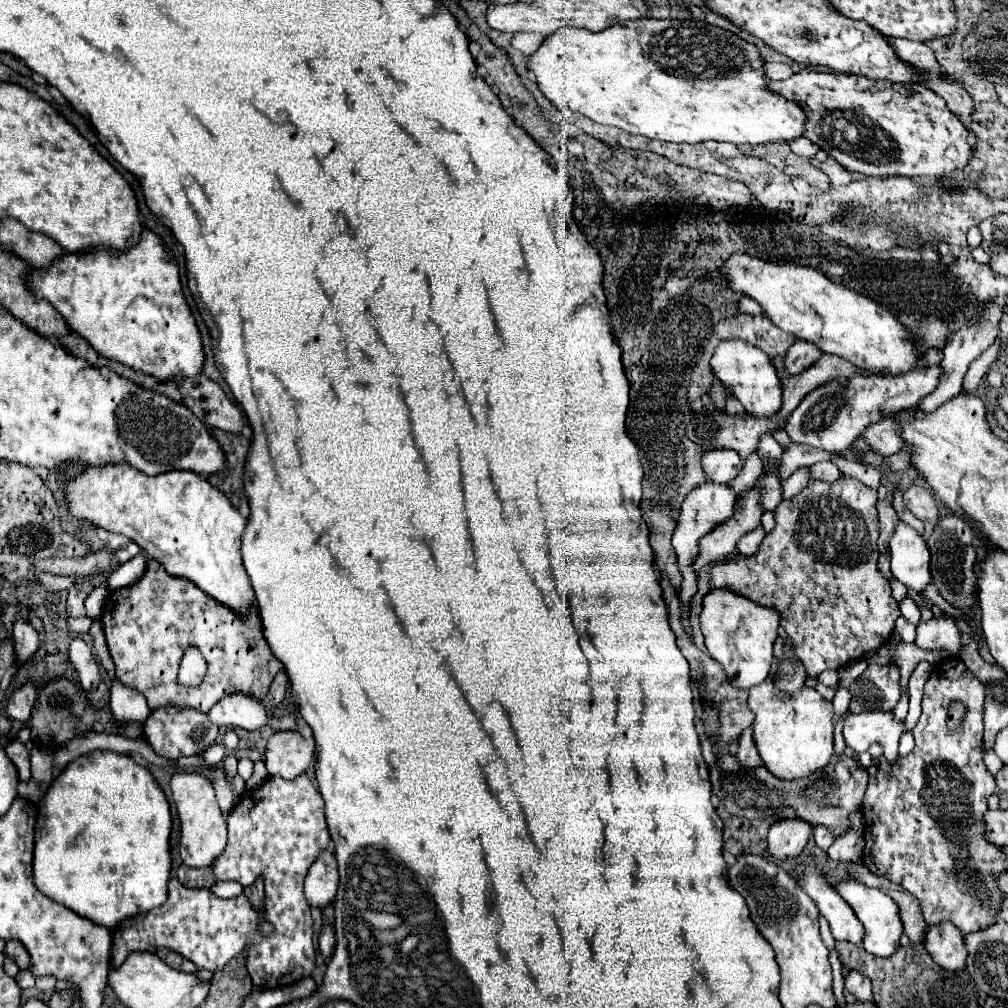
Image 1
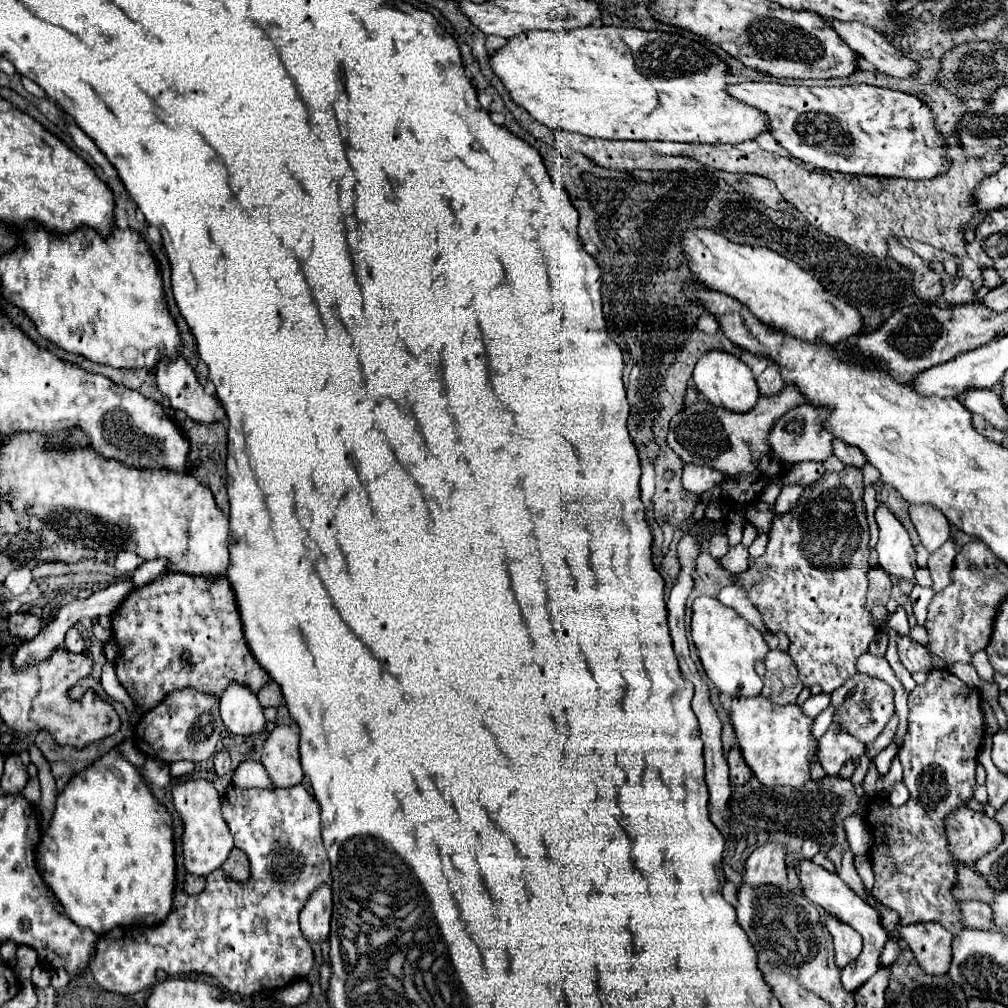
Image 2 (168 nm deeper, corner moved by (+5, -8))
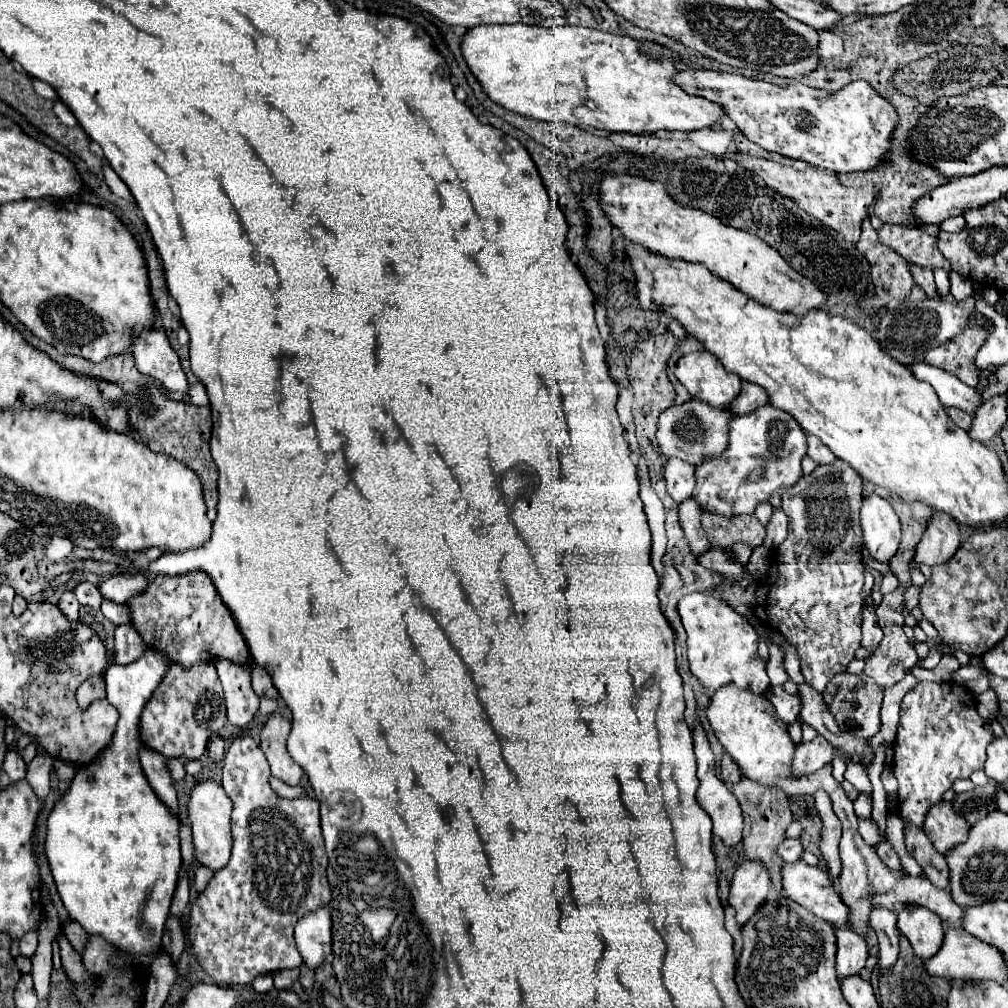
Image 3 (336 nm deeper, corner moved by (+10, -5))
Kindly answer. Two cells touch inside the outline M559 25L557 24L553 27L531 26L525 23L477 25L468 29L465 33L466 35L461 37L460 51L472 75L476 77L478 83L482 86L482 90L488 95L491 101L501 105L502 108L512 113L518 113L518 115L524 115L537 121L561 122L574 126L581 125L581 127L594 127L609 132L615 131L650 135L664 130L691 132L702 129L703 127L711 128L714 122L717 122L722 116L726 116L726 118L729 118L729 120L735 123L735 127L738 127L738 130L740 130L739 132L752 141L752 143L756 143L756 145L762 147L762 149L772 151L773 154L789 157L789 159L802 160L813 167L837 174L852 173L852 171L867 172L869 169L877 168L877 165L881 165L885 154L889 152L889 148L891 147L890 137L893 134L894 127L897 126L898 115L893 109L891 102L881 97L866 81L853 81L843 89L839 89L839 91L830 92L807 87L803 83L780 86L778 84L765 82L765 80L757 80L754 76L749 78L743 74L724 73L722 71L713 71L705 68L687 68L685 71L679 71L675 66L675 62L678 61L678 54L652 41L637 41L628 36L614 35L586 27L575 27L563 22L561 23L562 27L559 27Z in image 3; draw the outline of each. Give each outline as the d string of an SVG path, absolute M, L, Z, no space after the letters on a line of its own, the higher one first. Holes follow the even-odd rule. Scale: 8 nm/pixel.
M563 22L561 23L562 27L559 27L559 25L553 27L531 26L525 23L477 25L468 29L466 35L461 37L460 51L472 75L476 77L478 83L482 86L482 90L491 101L512 113L518 113L518 115L524 115L537 121L561 122L574 126L581 125L581 127L594 127L609 132L650 135L664 130L691 132L703 127L711 128L714 122L724 116L724 110L718 104L704 100L703 97L686 94L680 86L673 83L671 78L675 73L679 73L679 69L675 66L675 62L678 61L678 54L671 49L648 40L637 41L628 36L614 35L586 27L575 27Z
M705 68L680 70L671 80L686 94L703 97L704 100L718 104L724 110L724 116L735 123L739 132L762 149L789 159L805 161L813 167L831 173L867 172L869 169L877 168L889 152L890 137L898 123L898 115L891 102L886 101L863 80L850 82L836 92L807 87L803 83L780 86L765 80L757 80L754 76L749 78L743 74Z

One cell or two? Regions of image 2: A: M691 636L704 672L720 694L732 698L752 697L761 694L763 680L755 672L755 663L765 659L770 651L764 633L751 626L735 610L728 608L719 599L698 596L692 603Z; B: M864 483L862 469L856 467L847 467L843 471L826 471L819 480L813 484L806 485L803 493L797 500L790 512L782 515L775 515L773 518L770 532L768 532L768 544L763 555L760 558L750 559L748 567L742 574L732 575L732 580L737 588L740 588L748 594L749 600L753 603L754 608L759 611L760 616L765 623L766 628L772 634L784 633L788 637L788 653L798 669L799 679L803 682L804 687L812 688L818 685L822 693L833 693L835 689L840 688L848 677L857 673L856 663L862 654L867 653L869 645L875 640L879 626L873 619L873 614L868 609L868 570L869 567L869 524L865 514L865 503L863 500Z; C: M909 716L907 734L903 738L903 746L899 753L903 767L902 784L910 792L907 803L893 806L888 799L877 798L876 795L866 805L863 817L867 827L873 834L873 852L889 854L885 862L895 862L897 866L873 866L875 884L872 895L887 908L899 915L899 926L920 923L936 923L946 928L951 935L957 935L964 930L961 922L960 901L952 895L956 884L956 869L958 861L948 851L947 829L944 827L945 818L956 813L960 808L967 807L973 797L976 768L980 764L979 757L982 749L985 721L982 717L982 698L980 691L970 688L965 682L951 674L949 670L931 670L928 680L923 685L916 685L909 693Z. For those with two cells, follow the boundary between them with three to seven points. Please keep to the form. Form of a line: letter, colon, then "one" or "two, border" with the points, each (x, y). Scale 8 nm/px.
A: one
B: one
C: one

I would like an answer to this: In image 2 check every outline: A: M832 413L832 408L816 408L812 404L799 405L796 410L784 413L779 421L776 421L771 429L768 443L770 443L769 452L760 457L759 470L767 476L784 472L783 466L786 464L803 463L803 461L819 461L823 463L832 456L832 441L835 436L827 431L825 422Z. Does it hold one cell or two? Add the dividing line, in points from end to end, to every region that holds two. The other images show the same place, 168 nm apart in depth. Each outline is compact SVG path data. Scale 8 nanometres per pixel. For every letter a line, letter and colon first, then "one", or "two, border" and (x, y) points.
A: one

